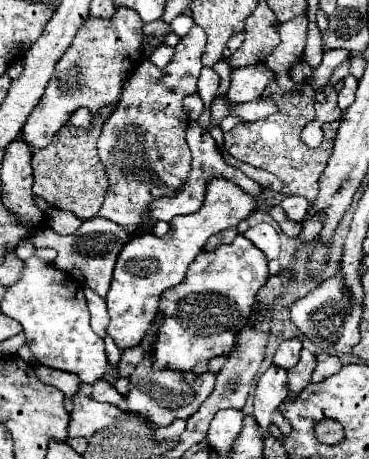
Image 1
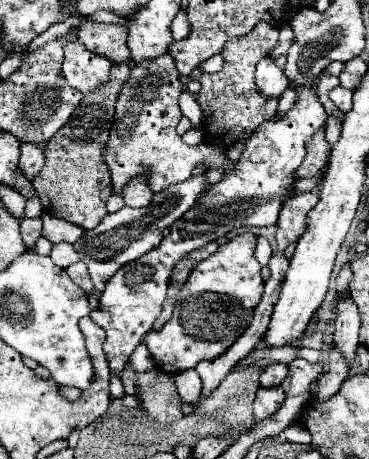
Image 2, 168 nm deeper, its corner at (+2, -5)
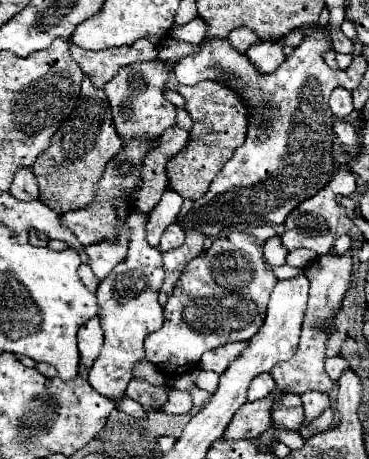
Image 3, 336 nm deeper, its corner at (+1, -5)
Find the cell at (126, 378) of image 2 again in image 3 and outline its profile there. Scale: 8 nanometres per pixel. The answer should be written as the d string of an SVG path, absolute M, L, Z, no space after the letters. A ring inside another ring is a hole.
M131 378L125 396L139 402L143 408L153 408L153 410L159 410L167 400L167 392L163 388L151 386L141 378Z

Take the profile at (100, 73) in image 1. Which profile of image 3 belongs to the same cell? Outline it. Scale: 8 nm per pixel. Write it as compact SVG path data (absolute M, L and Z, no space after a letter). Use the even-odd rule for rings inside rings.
M29 166L17 168L9 192L17 200L37 200L37 196L39 196L39 184L37 184L37 178L35 178L35 174L33 174L33 170Z

